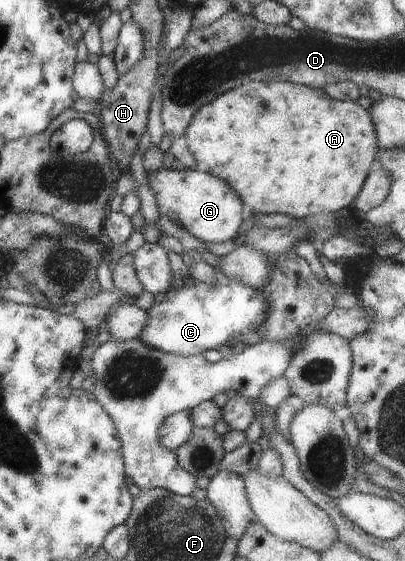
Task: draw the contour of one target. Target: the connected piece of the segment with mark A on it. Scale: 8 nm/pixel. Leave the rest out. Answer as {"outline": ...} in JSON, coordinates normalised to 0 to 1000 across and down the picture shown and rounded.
{"outline":[[[615,144],[595,155],[565,160],[531,175],[523,182],[499,187],[477,207],[474,217],[454,237],[464,267],[481,278],[484,303],[521,310],[560,324],[570,337],[593,351],[607,376],[625,381],[694,381],[714,385],[738,396],[760,385],[778,385],[795,378],[832,378],[862,369],[886,348],[906,314],[914,312],[919,291],[928,285],[936,258],[928,230],[899,180],[832,180],[820,178],[795,159],[773,159],[736,148],[686,144],[649,148]]]}

